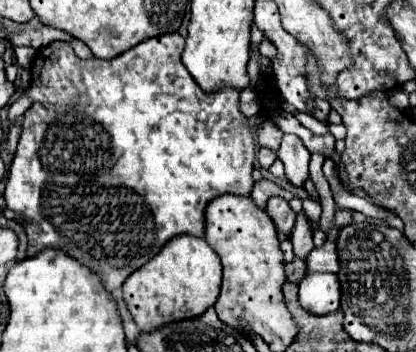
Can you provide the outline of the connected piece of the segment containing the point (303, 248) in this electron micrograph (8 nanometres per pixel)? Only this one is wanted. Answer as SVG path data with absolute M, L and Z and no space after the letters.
M300 213L296 217L296 225L294 225L294 231L290 235L290 241L294 245L294 255L302 261L308 259L308 253L314 249L314 243L312 243L312 229L308 225L308 219L304 213Z

